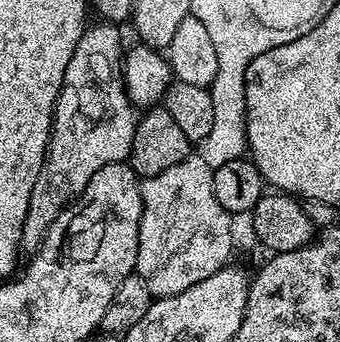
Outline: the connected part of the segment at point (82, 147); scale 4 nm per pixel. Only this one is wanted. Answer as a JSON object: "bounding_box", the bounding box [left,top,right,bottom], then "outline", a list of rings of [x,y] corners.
{"bounding_box":[21,22,138,252],"outline":[[[110,22],[97,23],[98,26],[87,27],[79,38],[74,55],[67,63],[63,75],[63,86],[52,116],[52,129],[49,132],[48,154],[45,157],[43,170],[34,184],[27,207],[26,221],[23,223],[21,247],[28,252],[35,251],[44,240],[48,228],[61,208],[68,204],[85,189],[90,178],[102,168],[113,163],[123,163],[131,157],[133,138],[138,119],[135,107],[129,99],[123,81],[124,45],[120,38],[121,29]]]}

